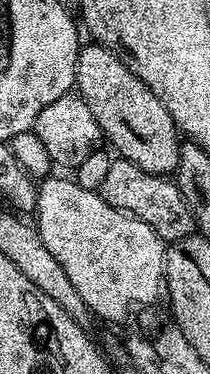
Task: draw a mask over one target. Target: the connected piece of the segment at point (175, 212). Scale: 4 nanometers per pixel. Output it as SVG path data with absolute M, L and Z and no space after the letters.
M113 158L109 161L99 191L101 197L115 210L133 216L139 222L147 222L147 226L151 226L151 230L155 230L161 240L172 242L194 235L193 215L172 179L151 174L130 160Z

